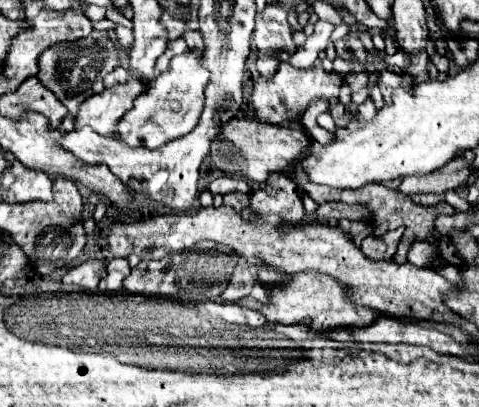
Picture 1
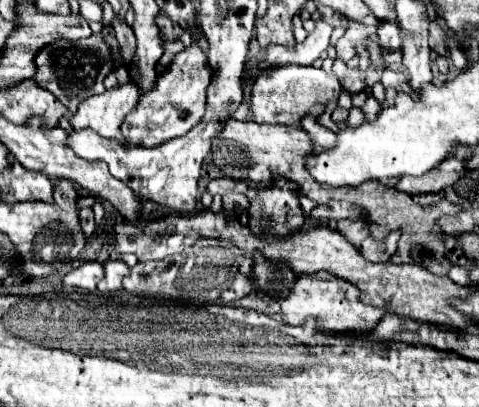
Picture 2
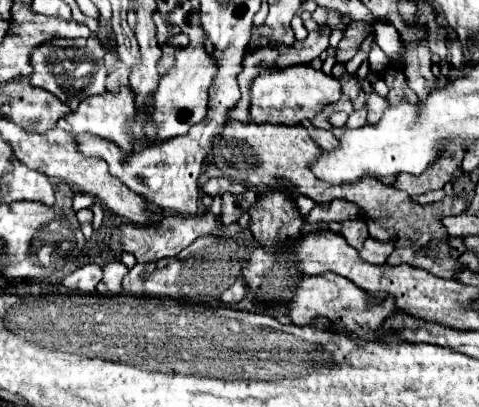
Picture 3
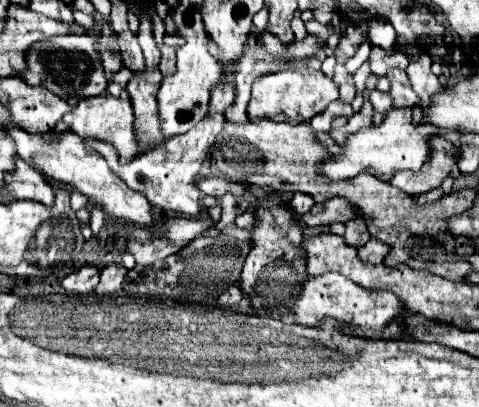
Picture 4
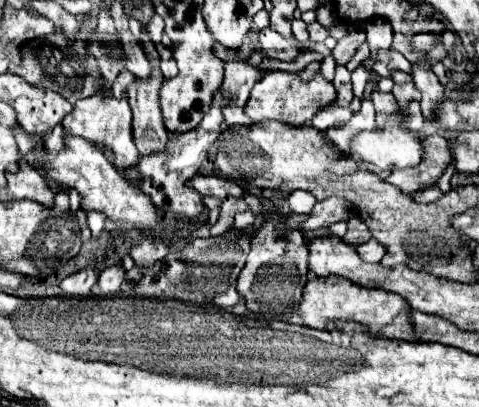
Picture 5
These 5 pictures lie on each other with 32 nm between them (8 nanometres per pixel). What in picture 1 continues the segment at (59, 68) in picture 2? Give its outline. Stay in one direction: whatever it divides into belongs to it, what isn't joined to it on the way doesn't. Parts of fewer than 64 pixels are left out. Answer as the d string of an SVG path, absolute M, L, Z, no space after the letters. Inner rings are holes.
M94 30L88 38L66 44L56 44L45 50L42 54L42 60L39 63L40 72L38 80L56 92L56 96L66 104L66 108L76 114L78 106L90 96L92 90L92 76L100 78L102 76L102 66L108 62L106 52L110 52L110 40L104 30ZM72 56L72 58L70 58Z

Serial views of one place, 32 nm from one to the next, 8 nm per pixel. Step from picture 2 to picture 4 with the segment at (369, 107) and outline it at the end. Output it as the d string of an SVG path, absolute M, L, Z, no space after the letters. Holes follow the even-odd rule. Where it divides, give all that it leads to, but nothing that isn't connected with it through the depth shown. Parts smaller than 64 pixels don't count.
M372 90L370 98L368 98L374 106L374 120L376 122L382 122L384 114L388 112L388 108L392 110L394 108L394 102L392 102L392 96L390 94L384 94L384 92L378 92L378 90Z

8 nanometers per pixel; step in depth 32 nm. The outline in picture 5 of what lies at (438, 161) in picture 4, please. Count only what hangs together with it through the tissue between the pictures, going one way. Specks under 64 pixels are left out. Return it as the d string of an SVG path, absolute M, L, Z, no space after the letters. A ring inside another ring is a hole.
M432 134L422 138L422 160L414 168L396 168L390 172L388 182L394 184L400 192L412 194L422 186L434 184L442 174L444 166L450 162L450 142L442 134Z

